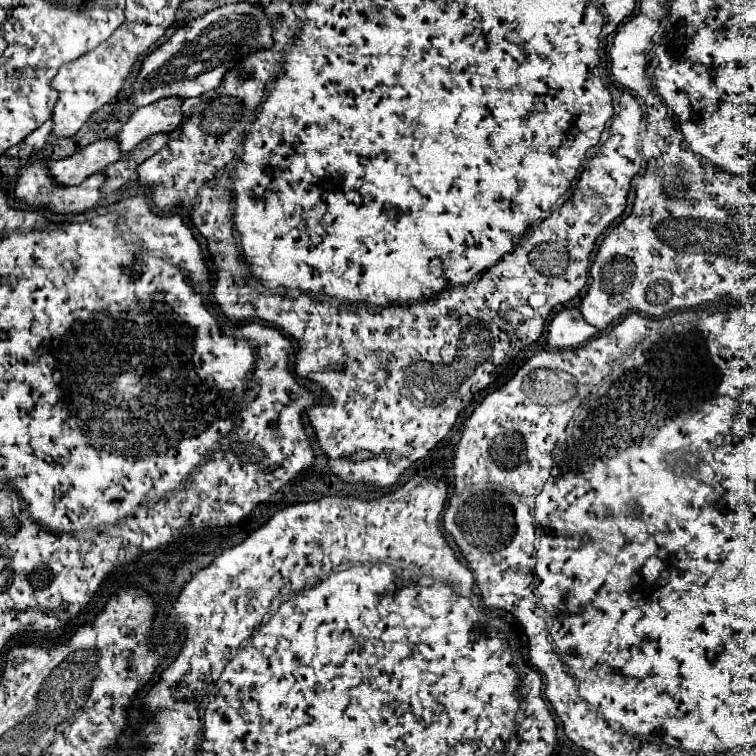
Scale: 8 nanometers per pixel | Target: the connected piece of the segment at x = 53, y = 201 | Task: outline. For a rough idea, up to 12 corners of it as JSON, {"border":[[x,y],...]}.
{"border":[[44,163],[20,169],[14,195],[56,213],[84,213],[106,175],[56,185]]}

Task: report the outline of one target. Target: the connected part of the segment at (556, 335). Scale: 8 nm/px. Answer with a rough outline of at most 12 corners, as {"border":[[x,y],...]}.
{"border":[[574,307],[560,309],[548,327],[548,343],[580,347],[598,329]]}

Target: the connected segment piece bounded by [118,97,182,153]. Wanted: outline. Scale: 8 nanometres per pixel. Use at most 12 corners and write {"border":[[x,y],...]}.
{"border":[[176,97],[136,109],[118,133],[128,153],[182,121]]}

